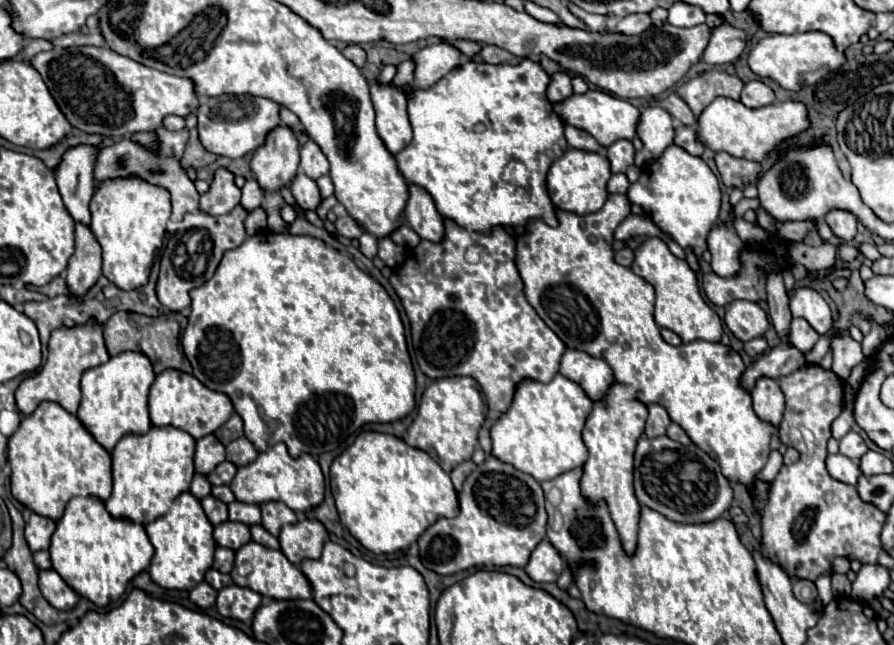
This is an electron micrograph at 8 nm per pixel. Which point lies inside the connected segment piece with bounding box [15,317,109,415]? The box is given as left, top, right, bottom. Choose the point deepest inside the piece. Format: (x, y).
(71, 351)

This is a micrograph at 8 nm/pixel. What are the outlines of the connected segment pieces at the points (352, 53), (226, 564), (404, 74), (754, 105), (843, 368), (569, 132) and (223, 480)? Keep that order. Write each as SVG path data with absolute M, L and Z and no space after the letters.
M349 45L349 47L343 51L343 55L345 55L349 61L353 61L357 67L363 67L363 65L365 65L365 59L367 59L367 53L365 53L359 45Z
M227 547L215 549L215 563L213 563L215 569L219 569L221 573L231 573L233 563L235 563L235 551L233 549L227 549Z
M409 57L407 61L403 61L399 65L399 71L397 71L397 77L391 81L393 85L399 85L401 89L407 89L407 85L413 81L413 75L415 75L415 61Z
M749 81L741 93L741 103L751 109L759 109L775 103L775 93L761 81Z
M841 329L841 335L837 333L833 337L831 343L831 351L833 351L833 373L841 379L847 379L851 369L857 367L865 355L863 355L863 347L861 343L857 343L847 329Z
M565 123L565 139L569 143L569 147L575 149L583 149L583 151L593 151L593 153L605 153L605 147L601 147L595 137L591 137L587 131L577 129L569 123Z
M223 461L207 475L207 479L211 481L211 485L229 485L231 479L235 477L235 471L237 467L231 461Z

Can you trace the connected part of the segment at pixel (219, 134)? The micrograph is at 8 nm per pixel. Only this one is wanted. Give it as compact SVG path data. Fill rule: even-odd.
M219 95L219 97L201 97L201 105L197 109L199 119L199 141L201 145L215 155L223 157L243 157L249 151L255 151L263 145L265 135L277 127L279 121L279 105L265 97L255 95Z

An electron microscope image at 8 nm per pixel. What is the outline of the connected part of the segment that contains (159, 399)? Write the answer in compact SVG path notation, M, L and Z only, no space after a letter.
M165 369L159 373L151 385L149 391L149 417L153 425L175 425L187 433L191 433L195 439L205 437L207 433L213 433L231 417L233 403L225 393L217 393L207 389L195 375L177 371L177 369Z

